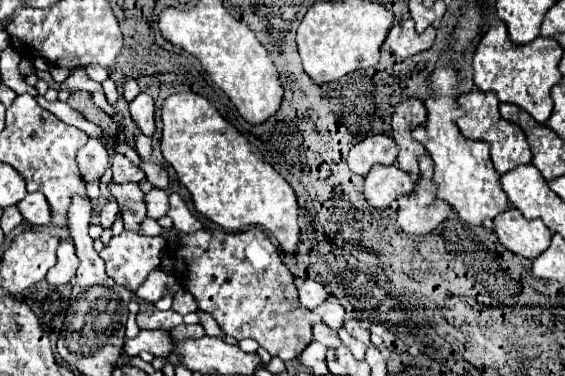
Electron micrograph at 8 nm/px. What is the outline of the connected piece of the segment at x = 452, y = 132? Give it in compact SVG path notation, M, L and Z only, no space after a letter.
M444 53L444 57L436 63L434 75L430 77L434 95L426 101L428 119L424 125L414 129L412 137L426 147L434 161L434 183L438 187L438 199L450 203L464 223L484 225L486 219L494 219L508 209L508 197L500 189L500 175L494 171L494 165L490 161L490 145L486 145L484 141L470 141L462 137L460 129L454 125L454 119L462 109L456 103L458 75L454 69L450 69L450 59L452 55Z

